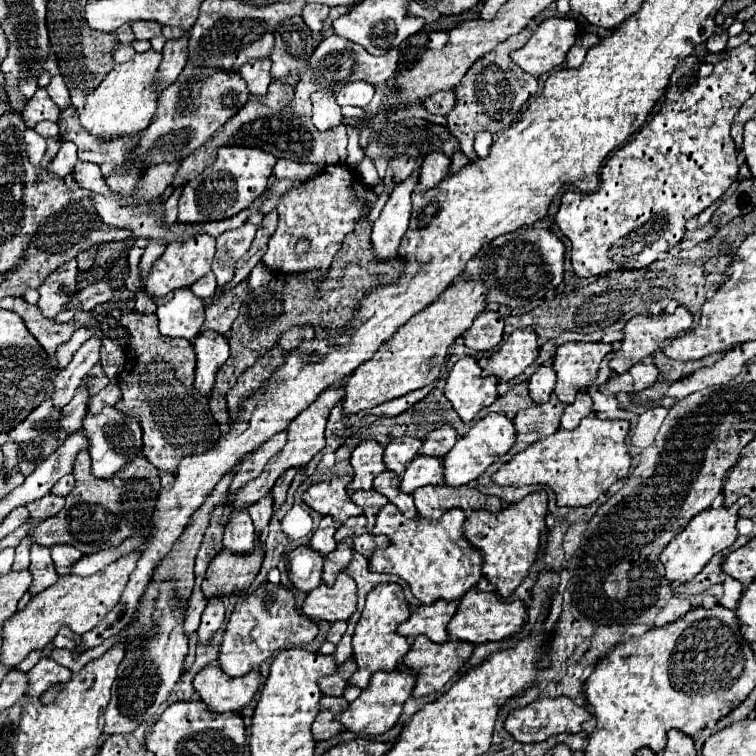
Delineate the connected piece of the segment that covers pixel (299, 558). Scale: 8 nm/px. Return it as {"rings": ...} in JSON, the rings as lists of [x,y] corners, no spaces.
{"rings":[[[299,546],[287,554],[289,558],[289,580],[301,592],[311,592],[321,584],[323,556],[309,546]]]}

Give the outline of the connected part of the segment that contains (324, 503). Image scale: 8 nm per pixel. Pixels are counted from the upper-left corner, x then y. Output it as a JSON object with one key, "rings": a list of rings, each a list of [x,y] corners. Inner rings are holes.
{"rings":[[[343,476],[343,478],[333,478],[329,482],[313,484],[305,490],[303,502],[315,512],[331,516],[335,522],[341,524],[351,516],[361,516],[361,508],[353,504],[351,496],[347,494],[347,486],[351,480],[353,480],[351,476]]]}

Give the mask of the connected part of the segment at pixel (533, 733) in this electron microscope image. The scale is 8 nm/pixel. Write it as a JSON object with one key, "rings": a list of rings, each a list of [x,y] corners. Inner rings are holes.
{"rings":[[[567,696],[563,698],[541,698],[541,702],[533,702],[533,706],[525,706],[521,710],[513,710],[505,720],[505,730],[521,744],[537,744],[555,734],[577,734],[581,732],[583,722],[589,722],[591,714],[585,706],[575,706],[575,702]]]}

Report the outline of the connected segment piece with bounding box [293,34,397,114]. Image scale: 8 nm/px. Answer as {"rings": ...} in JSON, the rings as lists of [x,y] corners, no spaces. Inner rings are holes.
{"rings":[[[331,34],[323,38],[323,42],[315,48],[307,70],[303,72],[303,78],[295,86],[295,100],[293,100],[293,114],[309,114],[311,108],[311,94],[313,92],[331,92],[337,94],[345,84],[355,82],[355,80],[365,80],[373,86],[385,84],[397,70],[397,52],[389,52],[385,56],[373,56],[365,52],[365,48]]]}

